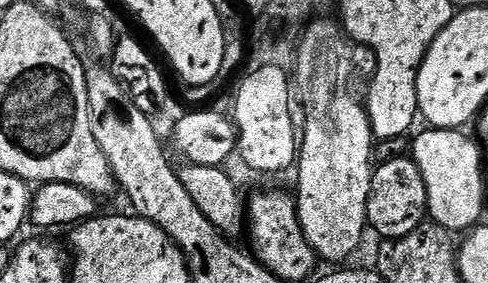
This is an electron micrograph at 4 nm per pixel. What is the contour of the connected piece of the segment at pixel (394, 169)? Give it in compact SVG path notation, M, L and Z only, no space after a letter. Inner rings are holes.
M408 156L393 158L390 162L380 163L374 168L366 211L368 224L381 239L411 235L411 231L426 224L428 207L427 187L423 183L423 175L417 164Z

